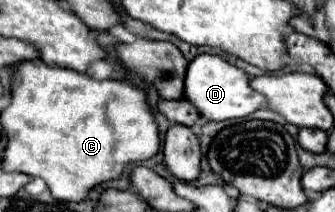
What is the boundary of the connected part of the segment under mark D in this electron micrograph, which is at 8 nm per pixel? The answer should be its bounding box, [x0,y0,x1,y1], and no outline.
[186,55,266,121]

